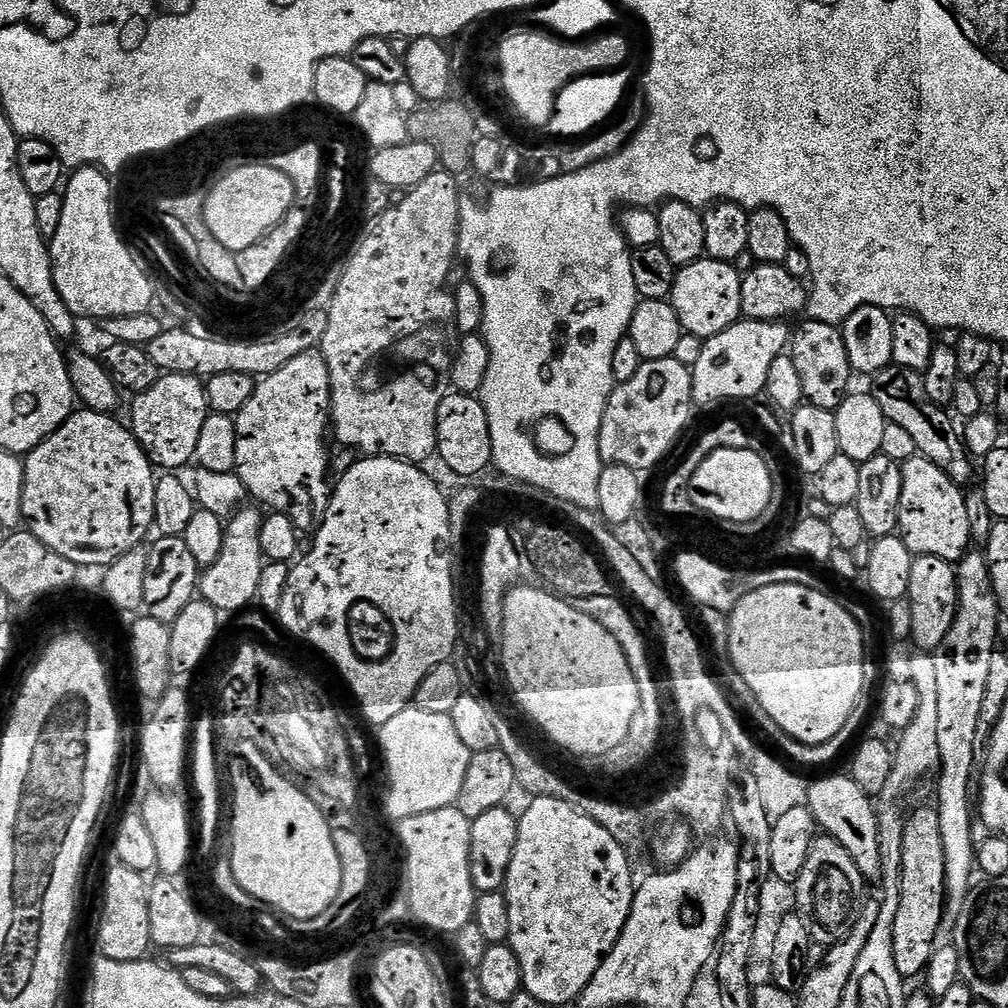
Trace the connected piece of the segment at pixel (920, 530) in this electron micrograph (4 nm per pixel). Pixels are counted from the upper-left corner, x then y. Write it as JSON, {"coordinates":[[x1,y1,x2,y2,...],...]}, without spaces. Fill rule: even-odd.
{"coordinates":[[919,454,903,461,902,482,898,535,901,540,906,542,913,557,929,556,930,558,942,558,949,562,957,562,956,560,962,559,968,543,972,540,972,516,968,513,967,502,964,501,965,489,961,485,955,484,938,466,934,466,934,462,930,462,925,456]]}

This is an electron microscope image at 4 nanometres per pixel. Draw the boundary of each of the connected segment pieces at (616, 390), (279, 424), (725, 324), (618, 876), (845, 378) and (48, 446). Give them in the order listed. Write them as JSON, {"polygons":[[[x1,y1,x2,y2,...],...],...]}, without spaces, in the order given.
{"polygons":[[[675,356,643,361,638,374,634,374,630,382,616,384,608,395,608,405,600,427,600,459,605,465,617,464,647,474,655,464,660,464,667,458,668,451,675,446,684,427,691,422,692,408,694,409,691,368,682,366,682,362,678,362]],[[313,350,294,358,294,362,286,362,282,370,263,377,250,402,234,417,238,442,235,473,242,478,248,496,265,509,286,514,302,534,315,534,320,529,328,501,332,499,333,485,330,480,328,484,328,444,324,441,330,436,331,411,332,382,328,366,319,351]],[[705,258,679,269,673,284,670,303,678,314,681,329,689,336,708,340,722,334,742,316,742,276,727,260]],[[536,796,533,801,524,813,519,813,516,845,502,891,510,910,508,940,522,966,523,991,549,1006,556,1006,579,1001,594,974,603,966,608,951,624,933,632,913,634,880,632,884,629,853,610,830,570,806,570,802,549,796]],[[809,319,800,329,795,329,790,340,790,355,798,378,802,378,805,401,816,410,835,410,849,395,848,383,854,379,852,363,846,350,843,331,837,325]],[[73,411,57,432,50,434,23,457,22,510,27,531,74,566,85,564,88,568,103,569,122,558,122,554,141,547,145,543,143,540,149,539,148,531,151,533,156,523,154,494,158,476,154,465,136,437,116,418,106,412]]]}

